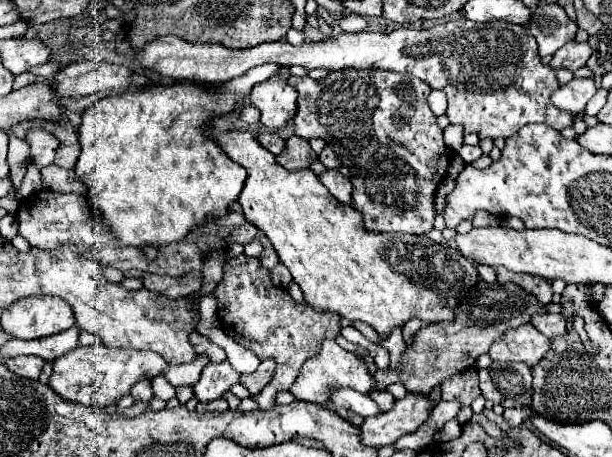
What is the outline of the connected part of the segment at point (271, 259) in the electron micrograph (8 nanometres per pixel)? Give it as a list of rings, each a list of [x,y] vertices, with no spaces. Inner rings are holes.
[[[267,243],[263,253],[261,253],[261,261],[263,261],[263,267],[267,269],[273,269],[277,263],[279,263],[279,257],[277,257],[277,251]]]

